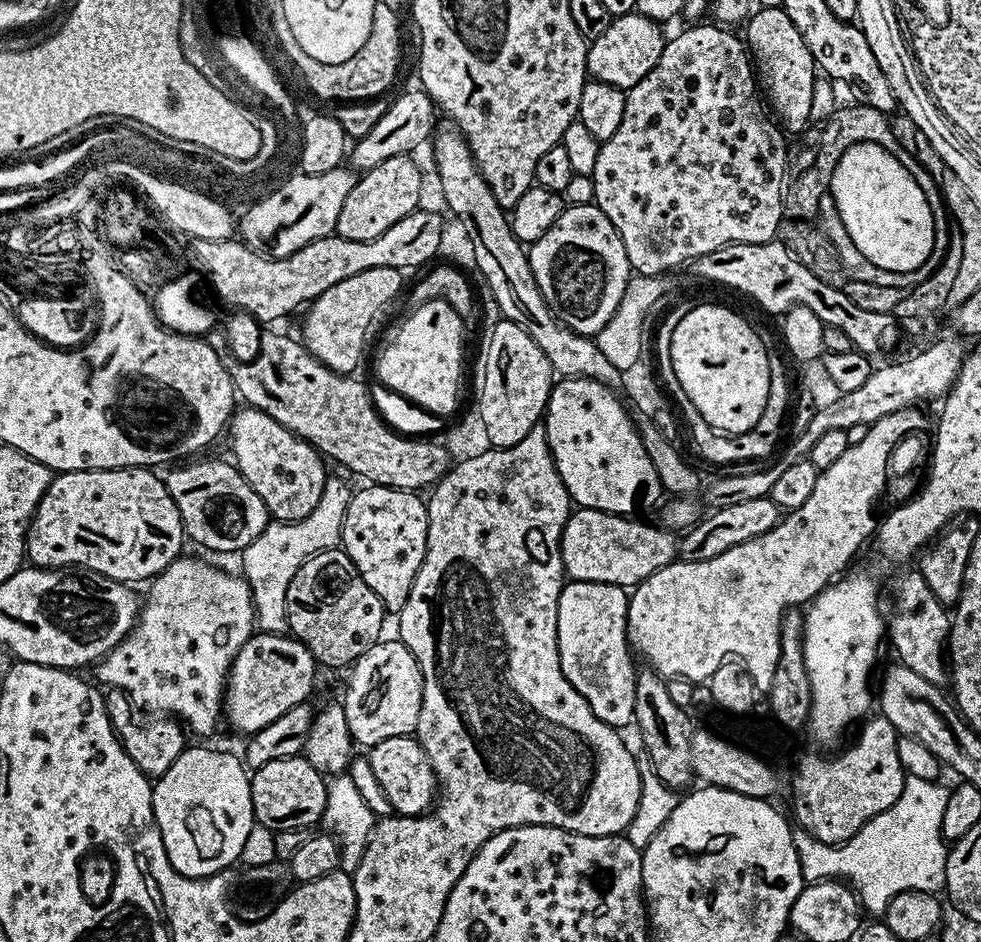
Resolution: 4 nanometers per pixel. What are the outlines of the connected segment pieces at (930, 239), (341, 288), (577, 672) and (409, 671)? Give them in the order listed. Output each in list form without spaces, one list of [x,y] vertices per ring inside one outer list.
[[[861,143],[844,151],[842,158],[838,158],[838,166],[834,166],[830,200],[836,204],[854,246],[858,246],[858,250],[862,250],[862,254],[866,254],[874,266],[882,266],[884,272],[916,272],[931,258],[936,248],[937,213],[932,212],[922,187],[918,186],[902,162],[881,145]]]
[[[398,268],[362,270],[362,274],[347,276],[311,301],[302,335],[302,343],[311,356],[335,372],[355,373],[364,356],[364,343],[368,340],[368,331],[376,315],[400,292],[400,276],[402,272]]]
[[[568,580],[558,598],[558,654],[562,662],[562,674],[586,698],[590,710],[611,728],[624,730],[636,719],[634,690],[636,689],[637,665],[632,665],[633,649],[628,643],[628,597],[625,589],[602,582]]]
[[[398,638],[381,639],[379,644],[370,646],[366,654],[362,654],[356,663],[351,665],[352,677],[348,680],[348,689],[344,692],[342,703],[346,714],[346,726],[350,726],[350,734],[357,745],[371,746],[386,738],[413,735],[418,726],[418,714],[422,706],[424,679],[420,673],[418,662],[411,650]]]

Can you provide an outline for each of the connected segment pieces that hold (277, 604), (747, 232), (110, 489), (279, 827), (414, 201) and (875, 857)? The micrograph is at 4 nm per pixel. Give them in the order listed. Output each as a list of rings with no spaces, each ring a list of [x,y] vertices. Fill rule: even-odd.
[[[329,475],[324,482],[322,498],[310,514],[301,520],[285,522],[272,520],[238,554],[238,560],[244,569],[242,575],[252,591],[252,604],[256,607],[256,622],[259,631],[284,634],[288,632],[286,618],[286,590],[290,590],[290,582],[294,574],[298,574],[298,566],[302,566],[314,554],[325,552],[327,548],[340,548],[340,535],[346,518],[346,510],[352,501],[353,489],[338,477]]]
[[[696,22],[685,32],[665,43],[658,62],[635,86],[627,89],[626,110],[622,114],[622,123],[610,139],[603,141],[597,150],[597,162],[591,174],[593,180],[594,203],[610,218],[614,230],[622,238],[622,246],[626,246],[628,267],[633,273],[642,275],[668,274],[671,268],[679,264],[687,265],[702,254],[710,254],[714,250],[724,248],[727,244],[765,244],[773,239],[780,231],[780,221],[784,215],[784,181],[788,162],[788,148],[784,139],[785,133],[778,127],[777,122],[766,111],[758,91],[757,73],[745,41],[735,36],[735,31],[715,22]]]
[[[91,468],[85,472],[61,472],[53,475],[50,486],[45,490],[40,505],[36,507],[36,513],[32,515],[26,533],[26,556],[35,567],[38,568],[66,568],[75,566],[87,568],[90,571],[105,575],[106,578],[123,582],[133,582],[132,580],[151,581],[152,577],[158,575],[170,562],[174,562],[177,556],[181,555],[183,544],[186,544],[184,535],[184,523],[178,514],[178,506],[174,506],[174,498],[170,498],[167,483],[155,476],[155,471],[148,468]]]
[[[303,755],[282,758],[274,762],[266,762],[261,768],[251,773],[253,814],[255,823],[275,830],[277,833],[289,830],[308,830],[311,824],[321,823],[328,789],[325,777]]]
[[[411,155],[386,158],[386,162],[363,173],[350,194],[346,194],[346,202],[342,202],[342,210],[338,214],[335,235],[354,242],[366,242],[378,238],[380,234],[386,234],[394,222],[419,209],[419,185],[420,171]]]
[[[908,776],[898,802],[894,802],[890,810],[882,810],[882,814],[870,818],[847,844],[824,844],[806,829],[793,827],[792,841],[805,881],[839,878],[851,885],[867,911],[869,908],[876,914],[883,914],[888,903],[903,892],[939,893],[945,887],[944,867],[949,854],[942,832],[942,814],[949,789],[942,785],[934,780]]]

